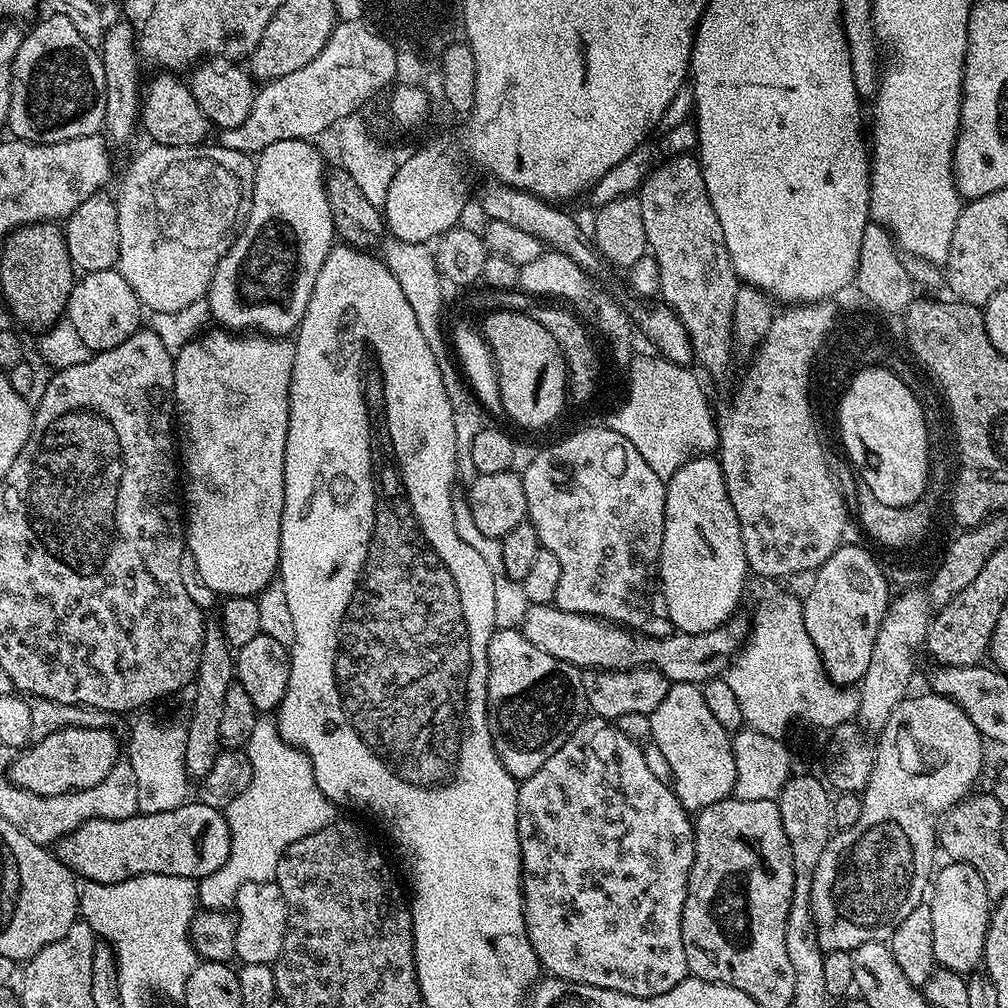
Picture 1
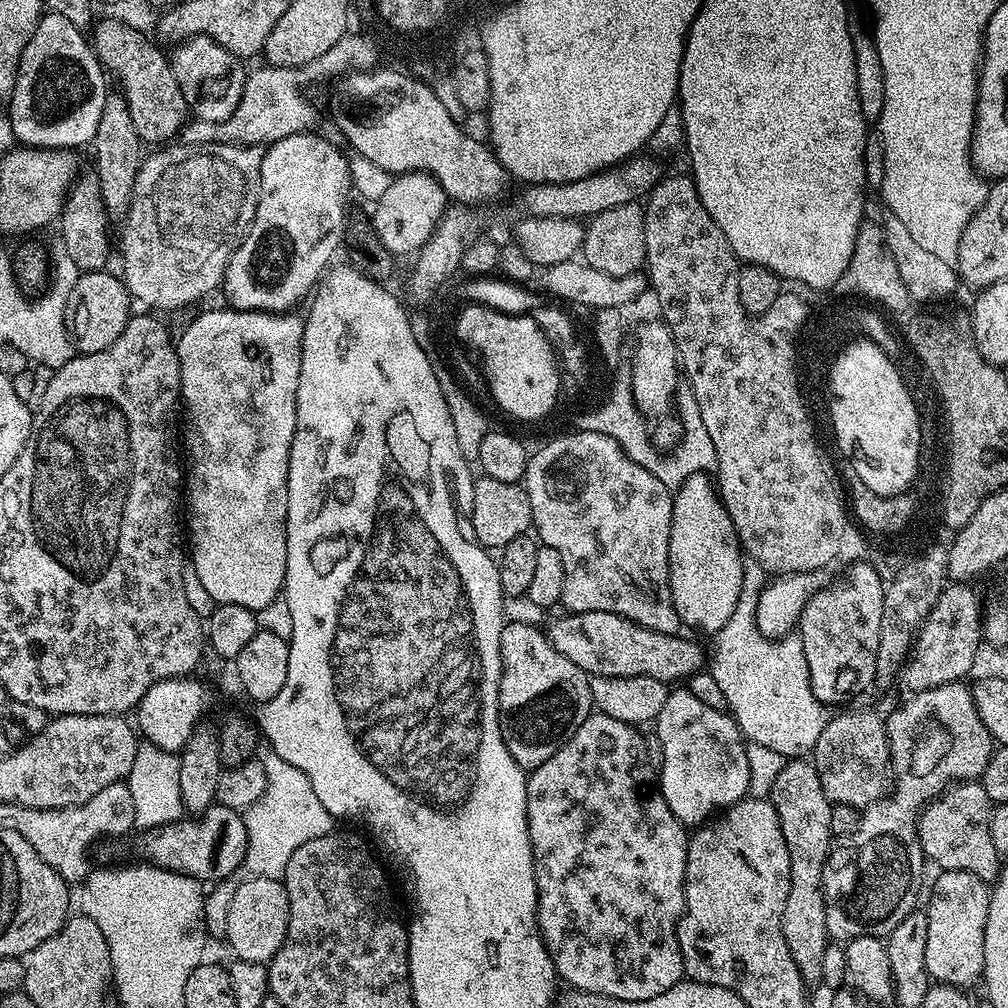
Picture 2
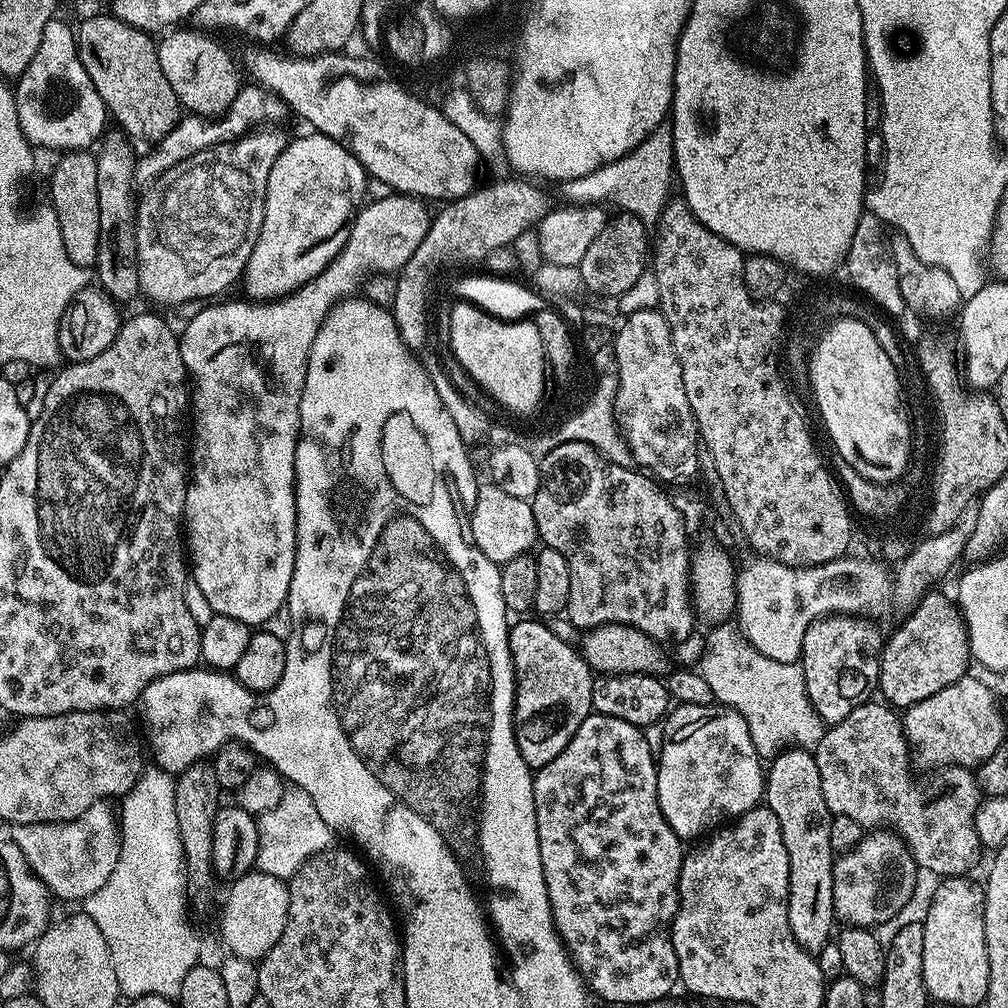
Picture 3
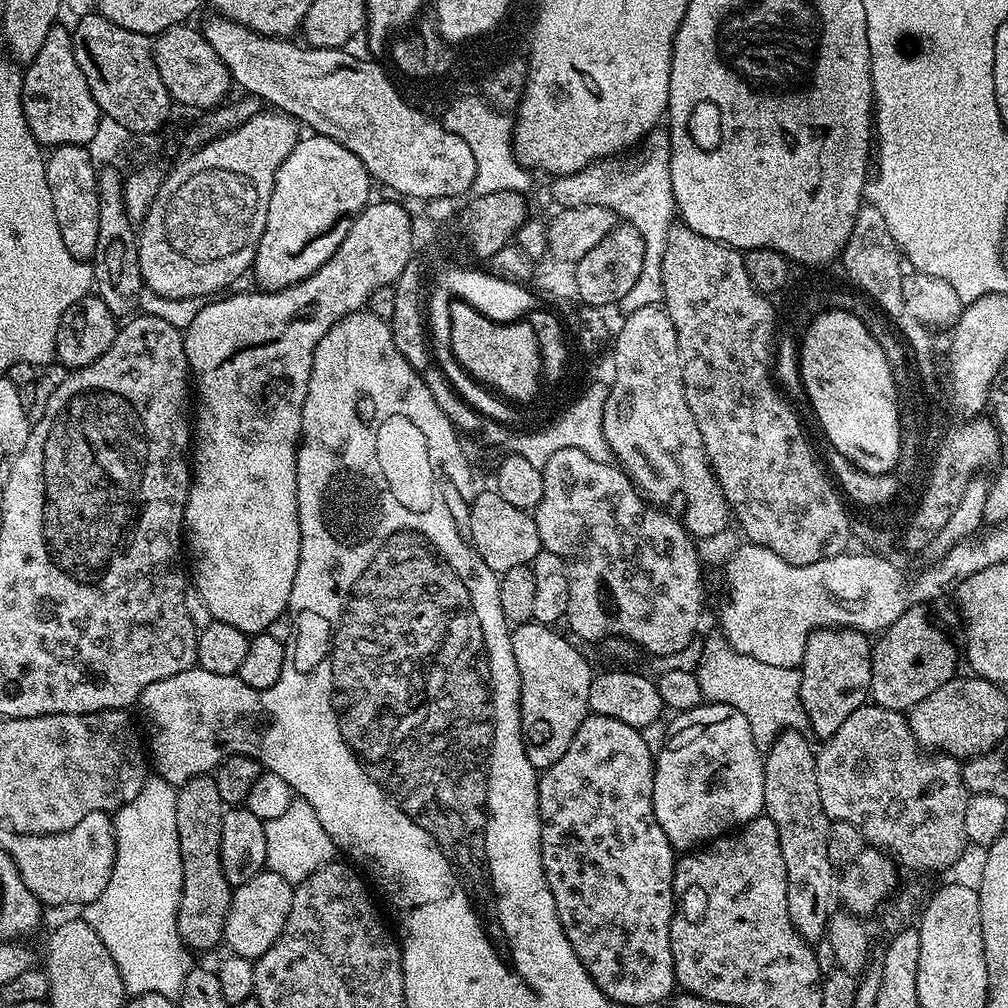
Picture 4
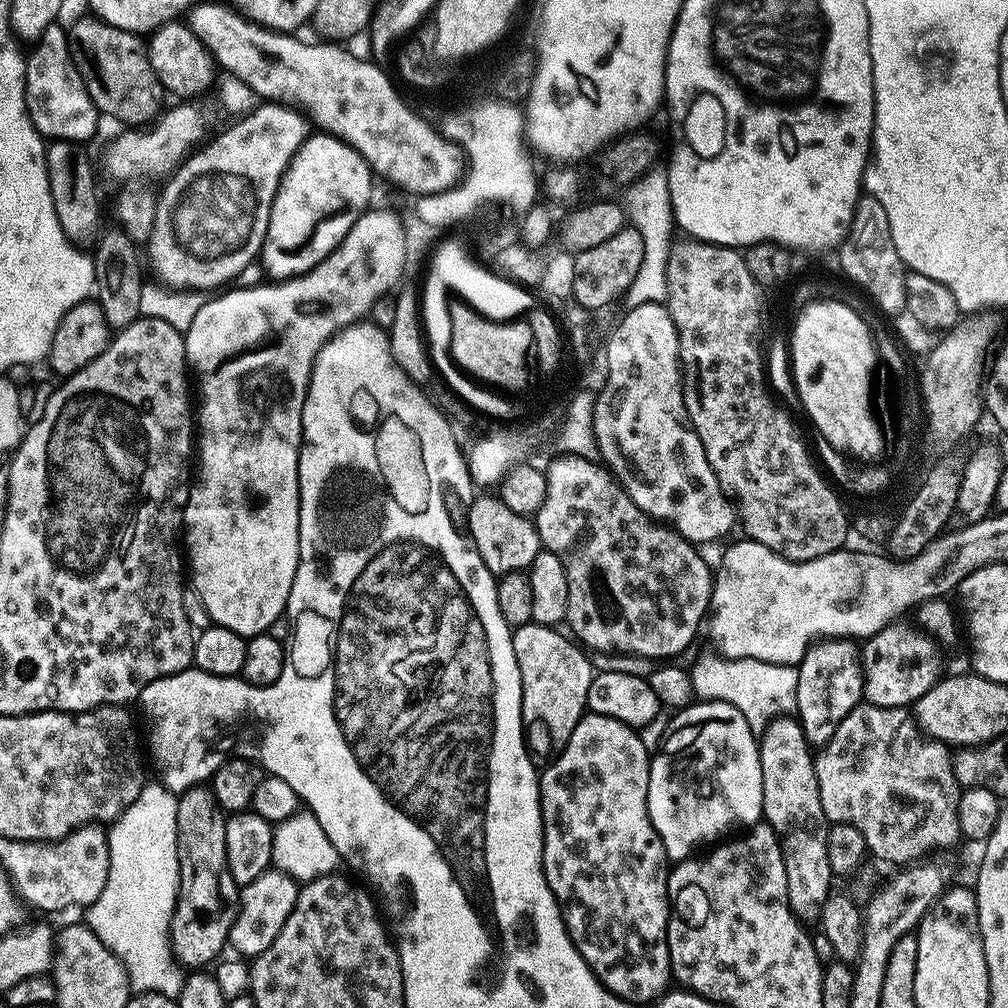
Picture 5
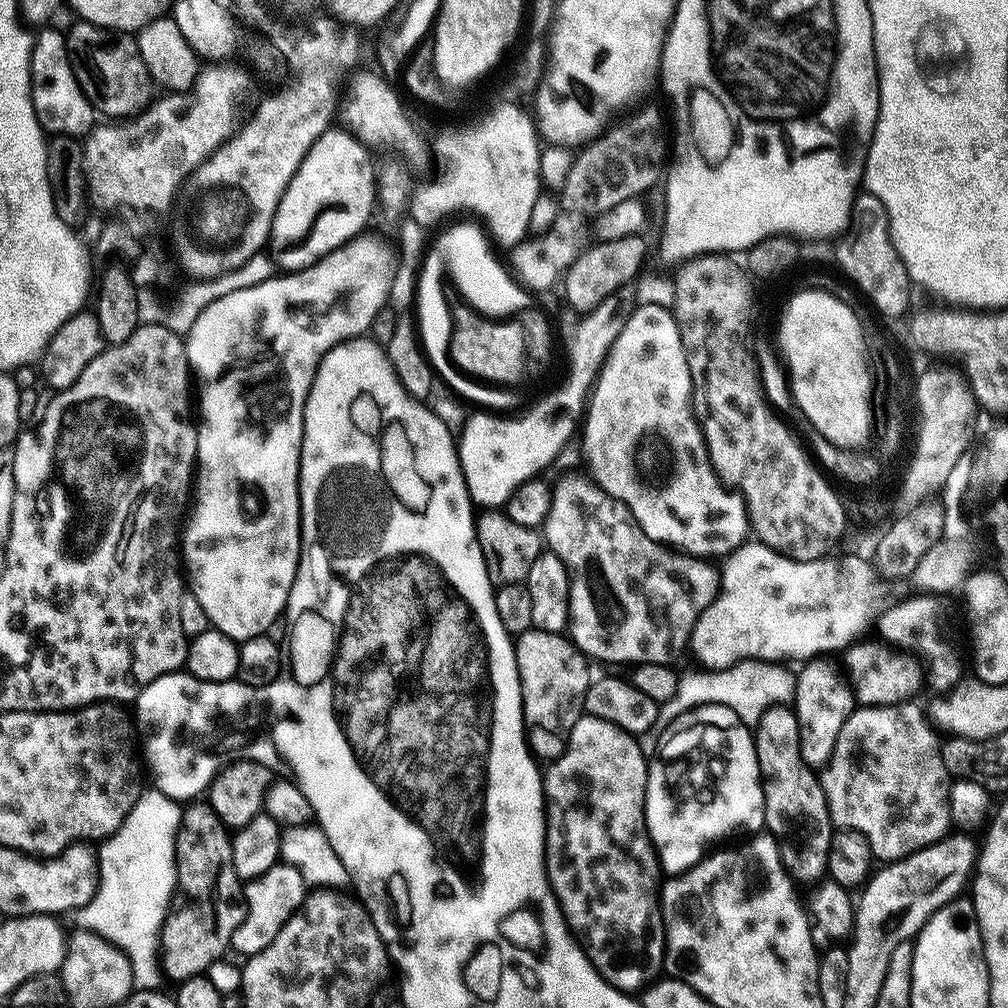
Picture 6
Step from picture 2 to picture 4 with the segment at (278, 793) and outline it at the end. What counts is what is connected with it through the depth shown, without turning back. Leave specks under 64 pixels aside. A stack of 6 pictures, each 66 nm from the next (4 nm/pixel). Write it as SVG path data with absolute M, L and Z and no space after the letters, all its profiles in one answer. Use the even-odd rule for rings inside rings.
M293 799L292 805L278 818L267 821L266 830L266 860L267 871L277 872L283 880L299 882L304 880L314 870L329 863L333 859L334 845L330 834L318 822L318 814L305 800Z

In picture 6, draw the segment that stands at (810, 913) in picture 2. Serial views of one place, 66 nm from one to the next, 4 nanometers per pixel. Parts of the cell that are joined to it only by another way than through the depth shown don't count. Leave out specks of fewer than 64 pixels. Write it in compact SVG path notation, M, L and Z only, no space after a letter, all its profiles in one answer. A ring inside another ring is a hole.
M788 704L767 708L754 725L754 739L760 783L764 786L764 828L776 837L784 869L796 882L823 877L828 870L834 825L820 777L802 758L795 711Z

